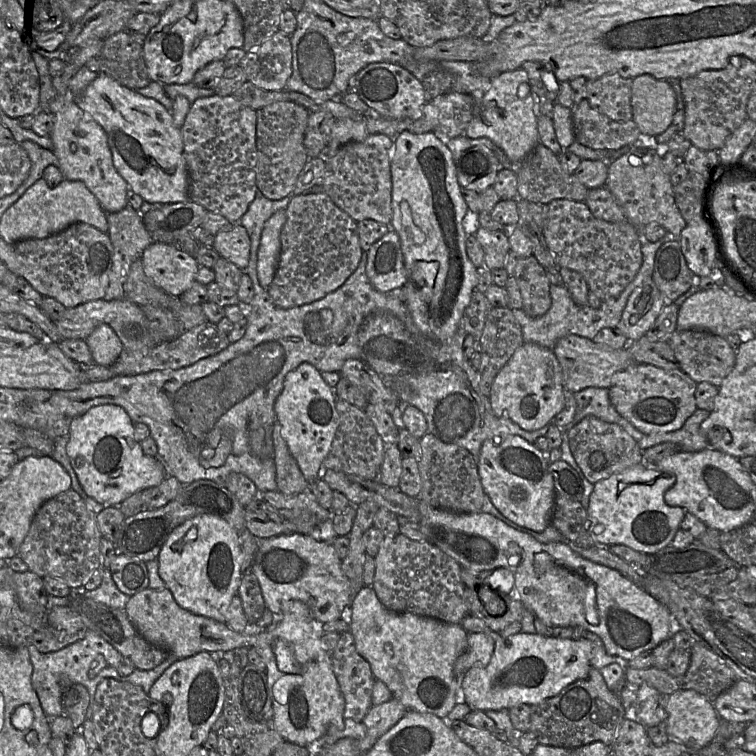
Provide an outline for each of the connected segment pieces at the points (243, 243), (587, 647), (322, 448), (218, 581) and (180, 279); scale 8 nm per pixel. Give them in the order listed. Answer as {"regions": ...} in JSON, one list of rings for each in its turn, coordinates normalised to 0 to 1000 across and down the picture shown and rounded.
{"regions":[[[[310,296],[303,304],[291,306],[283,313],[280,329],[292,341],[298,341],[323,357],[329,347],[332,327],[331,313],[324,300]]],[[[646,833],[644,837],[655,849],[655,858],[648,876],[635,884],[620,886],[607,901],[608,925],[618,930],[623,939],[673,939],[685,931],[706,933],[739,918],[755,903],[778,896],[783,884],[780,872],[784,852],[775,844],[737,844],[712,837],[687,836],[672,843],[660,836]]],[[[398,480],[378,496],[362,544],[384,601],[405,635],[410,639],[418,636],[429,620],[427,610],[438,594],[448,562],[443,513],[429,504],[425,492],[413,481]]],[[[279,680],[246,688],[226,704],[208,741],[210,761],[239,804],[299,823],[299,810],[321,759],[316,704],[302,690]]],[[[202,320],[188,335],[193,365],[221,389],[238,393],[258,372],[265,351],[233,323]]]]}

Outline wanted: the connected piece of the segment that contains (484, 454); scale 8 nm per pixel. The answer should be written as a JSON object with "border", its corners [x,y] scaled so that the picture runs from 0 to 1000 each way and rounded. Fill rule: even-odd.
{"border":[[[679,575],[642,582],[631,603],[636,639],[652,668],[671,687],[709,704],[728,694],[733,669],[734,647],[726,612],[721,598]]]}

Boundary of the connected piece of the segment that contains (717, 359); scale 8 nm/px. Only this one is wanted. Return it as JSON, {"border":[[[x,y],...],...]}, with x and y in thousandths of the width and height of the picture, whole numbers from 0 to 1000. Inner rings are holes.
{"border":[[[927,435],[893,437],[884,450],[894,479],[921,507],[937,505],[951,512],[972,481],[972,463],[959,447]]]}

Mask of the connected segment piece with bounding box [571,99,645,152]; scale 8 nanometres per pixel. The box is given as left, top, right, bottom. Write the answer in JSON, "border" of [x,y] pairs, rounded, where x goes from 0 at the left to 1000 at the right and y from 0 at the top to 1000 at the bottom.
{"border":[[[776,131],[759,136],[755,149],[761,187],[782,197],[815,201],[853,184],[839,160],[810,159],[786,144]]]}

